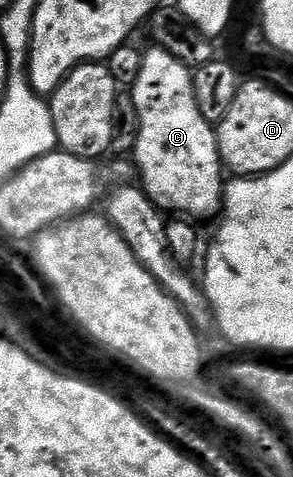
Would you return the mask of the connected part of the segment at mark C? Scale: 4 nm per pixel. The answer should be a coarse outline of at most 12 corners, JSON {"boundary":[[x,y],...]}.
{"boundary":[[143,52],[131,87],[139,186],[217,218],[225,168],[193,72]]}

